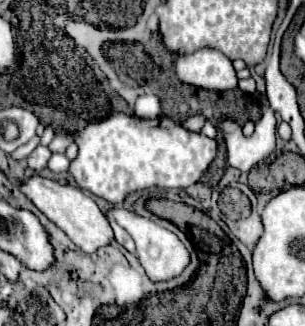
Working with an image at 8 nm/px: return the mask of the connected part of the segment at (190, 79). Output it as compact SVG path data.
M197 50L195 54L179 56L177 58L177 76L185 84L191 84L191 86L203 88L203 90L215 90L215 92L233 90L233 88L237 88L237 82L239 82L231 60L225 54L219 54L217 50Z

